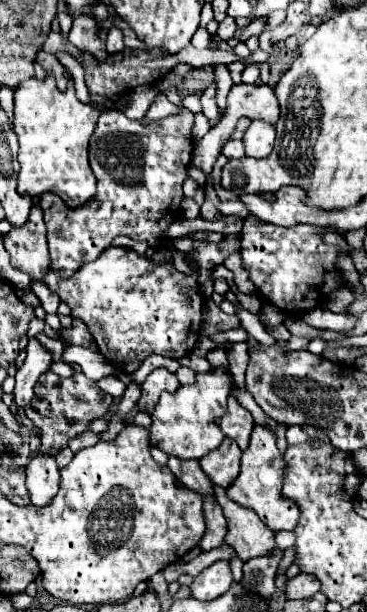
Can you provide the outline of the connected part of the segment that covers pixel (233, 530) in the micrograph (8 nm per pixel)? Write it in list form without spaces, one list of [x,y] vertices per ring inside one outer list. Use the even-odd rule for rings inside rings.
[[[214,485],[214,495],[222,505],[224,517],[228,521],[224,543],[234,547],[242,561],[248,561],[248,557],[270,553],[276,547],[272,531],[262,523],[262,519],[252,509],[246,509],[228,499],[226,489],[220,485]]]

